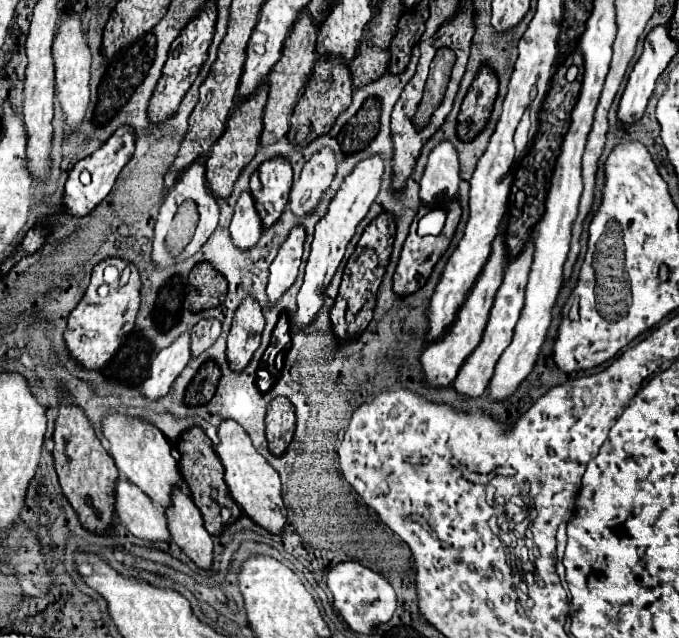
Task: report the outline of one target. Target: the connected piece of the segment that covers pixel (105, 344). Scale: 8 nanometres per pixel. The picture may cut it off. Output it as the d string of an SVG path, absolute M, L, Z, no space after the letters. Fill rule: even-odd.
M110 256L96 264L92 270L92 282L86 290L86 296L70 314L68 330L64 332L70 356L76 358L86 368L102 368L116 354L122 338L134 328L142 296L140 290L142 290L140 272L134 262L120 256ZM108 266L114 266L118 270L116 282L106 280Z

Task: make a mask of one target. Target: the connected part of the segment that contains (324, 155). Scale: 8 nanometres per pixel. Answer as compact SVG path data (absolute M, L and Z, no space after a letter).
M320 148L304 164L298 182L290 192L290 208L294 214L308 214L320 202L324 190L330 186L336 174L336 156L330 148Z

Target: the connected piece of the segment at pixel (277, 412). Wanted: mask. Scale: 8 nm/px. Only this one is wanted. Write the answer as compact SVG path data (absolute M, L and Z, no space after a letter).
M284 396L274 398L266 412L266 438L272 454L280 456L286 450L286 446L292 442L294 428L296 428L296 418L292 402Z

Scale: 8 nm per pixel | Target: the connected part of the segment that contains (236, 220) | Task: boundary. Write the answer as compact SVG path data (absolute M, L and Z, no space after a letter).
M244 190L234 206L230 234L234 238L234 244L242 250L252 248L262 234L262 218L254 208L254 198L250 190Z

